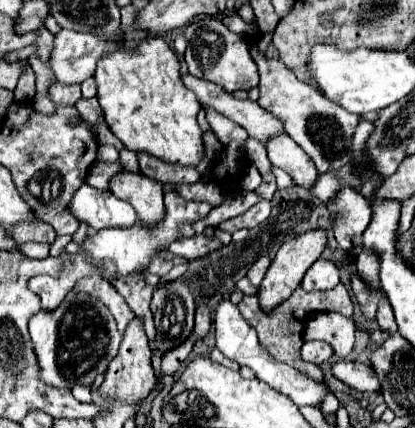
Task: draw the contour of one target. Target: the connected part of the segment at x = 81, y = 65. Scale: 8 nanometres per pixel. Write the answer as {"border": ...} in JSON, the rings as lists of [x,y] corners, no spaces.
{"border":[[[60,30],[54,34],[54,48],[50,54],[50,68],[60,84],[82,84],[94,74],[96,62],[116,44],[112,40],[96,38],[94,34],[80,34]]]}

